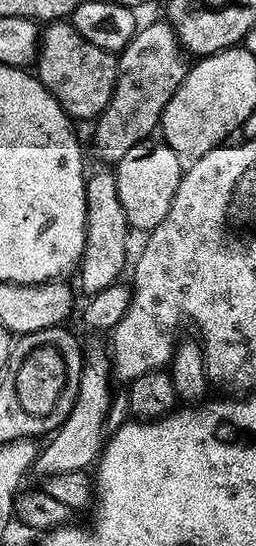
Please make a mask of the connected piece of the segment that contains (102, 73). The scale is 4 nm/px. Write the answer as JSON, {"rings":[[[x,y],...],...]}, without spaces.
{"rings":[[[71,21],[50,22],[43,27],[34,70],[40,83],[56,97],[69,118],[99,118],[116,88],[117,69],[117,55],[111,50],[98,48],[98,44],[90,44],[86,36],[82,36],[72,27]]]}

